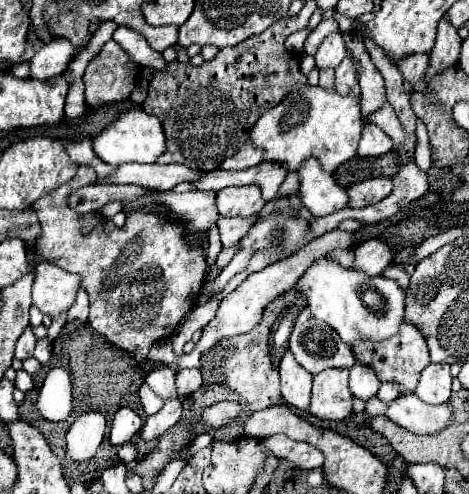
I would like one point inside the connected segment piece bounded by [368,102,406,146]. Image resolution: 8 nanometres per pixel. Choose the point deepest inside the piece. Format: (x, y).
(385, 117)

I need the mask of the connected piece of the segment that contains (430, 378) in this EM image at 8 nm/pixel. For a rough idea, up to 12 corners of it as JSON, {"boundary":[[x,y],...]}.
{"boundary":[[448,364],[424,368],[414,394],[444,404],[452,394]]}

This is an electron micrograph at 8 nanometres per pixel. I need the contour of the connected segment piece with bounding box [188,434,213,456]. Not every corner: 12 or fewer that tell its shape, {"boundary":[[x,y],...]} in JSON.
{"boundary":[[201,434],[193,440],[188,455],[193,456],[213,440],[210,434]]}

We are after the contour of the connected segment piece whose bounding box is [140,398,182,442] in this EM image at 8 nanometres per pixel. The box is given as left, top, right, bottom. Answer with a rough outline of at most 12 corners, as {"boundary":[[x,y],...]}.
{"boundary":[[178,398],[148,416],[140,440],[168,432],[182,416]]}

